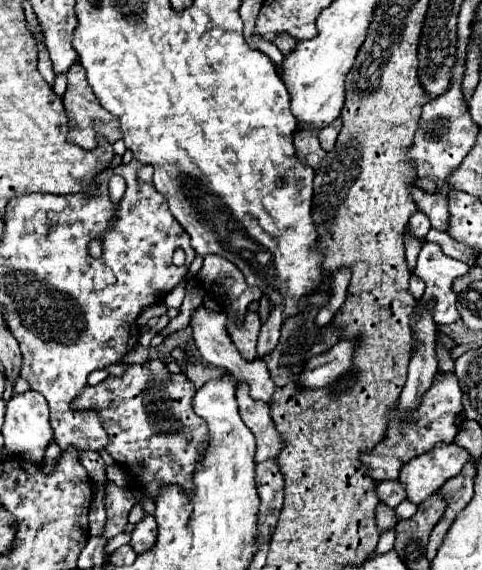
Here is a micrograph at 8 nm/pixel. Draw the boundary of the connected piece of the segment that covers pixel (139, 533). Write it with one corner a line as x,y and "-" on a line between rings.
145,514
141,522
135,524
133,532
131,532
131,548
141,554
141,552
147,552
153,542
157,538
157,524
155,524
155,518
151,514

